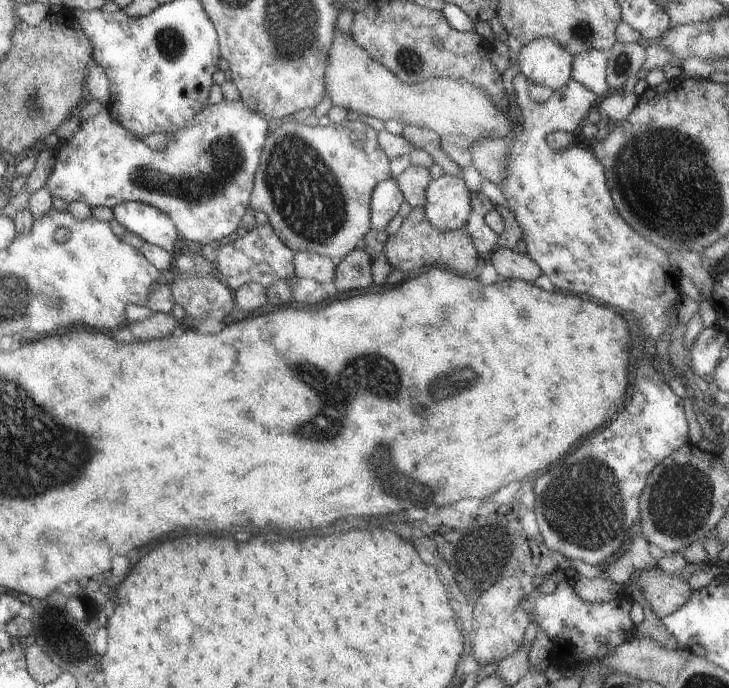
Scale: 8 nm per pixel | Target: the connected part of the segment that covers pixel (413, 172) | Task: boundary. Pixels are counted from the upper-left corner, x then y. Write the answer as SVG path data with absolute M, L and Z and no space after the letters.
M409 165L396 176L395 182L399 187L402 199L412 208L423 207L425 204L425 186L429 184L428 168L423 166Z

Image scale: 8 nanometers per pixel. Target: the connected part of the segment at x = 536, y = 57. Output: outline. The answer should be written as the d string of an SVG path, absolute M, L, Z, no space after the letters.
M536 38L516 53L519 72L549 90L560 89L570 80L573 57L551 38Z

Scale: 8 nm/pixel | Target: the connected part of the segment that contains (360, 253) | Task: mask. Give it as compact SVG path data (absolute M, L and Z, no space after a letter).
M361 245L355 247L340 261L336 261L330 289L333 293L344 290L363 290L372 285L370 266L371 260Z

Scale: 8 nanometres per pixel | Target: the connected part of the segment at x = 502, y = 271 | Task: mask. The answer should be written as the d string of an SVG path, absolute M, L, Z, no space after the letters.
M507 248L493 250L491 264L501 279L521 278L533 284L533 280L541 274L539 268L527 258L525 253L517 253Z

